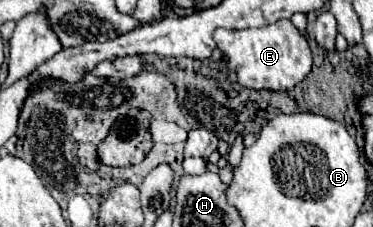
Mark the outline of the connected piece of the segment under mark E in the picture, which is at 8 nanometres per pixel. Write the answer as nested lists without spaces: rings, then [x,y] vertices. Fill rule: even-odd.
[[[279,19],[273,25],[261,29],[227,31],[217,29],[213,35],[217,47],[223,51],[225,65],[235,71],[237,81],[255,91],[291,91],[311,73],[311,49],[303,33],[289,19]]]

